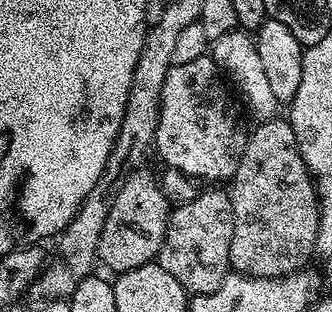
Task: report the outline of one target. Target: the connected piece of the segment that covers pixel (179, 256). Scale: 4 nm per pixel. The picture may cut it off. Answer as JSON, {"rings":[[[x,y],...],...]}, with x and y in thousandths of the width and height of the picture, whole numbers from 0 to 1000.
{"rings":[[[620,606],[611,619],[587,622],[578,644],[539,651],[515,673],[512,705],[488,792],[476,804],[476,840],[575,949],[636,946],[675,913],[681,885],[696,878],[693,801],[699,798],[699,734],[705,731],[705,686],[699,683],[699,644],[693,615],[681,606]]]}

